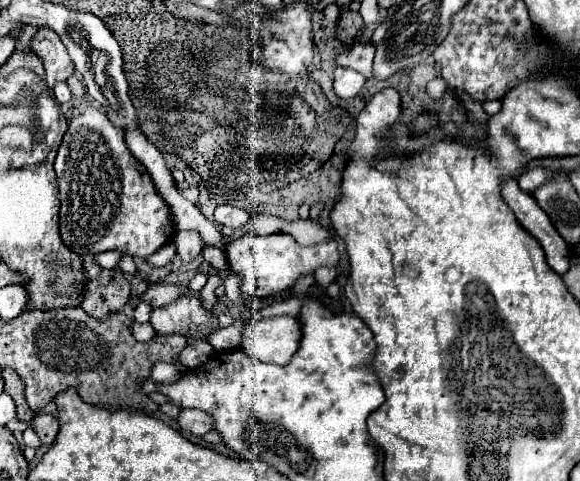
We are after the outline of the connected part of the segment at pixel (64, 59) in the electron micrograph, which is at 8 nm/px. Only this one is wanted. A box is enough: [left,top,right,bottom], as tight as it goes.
[29,27,73,89]

